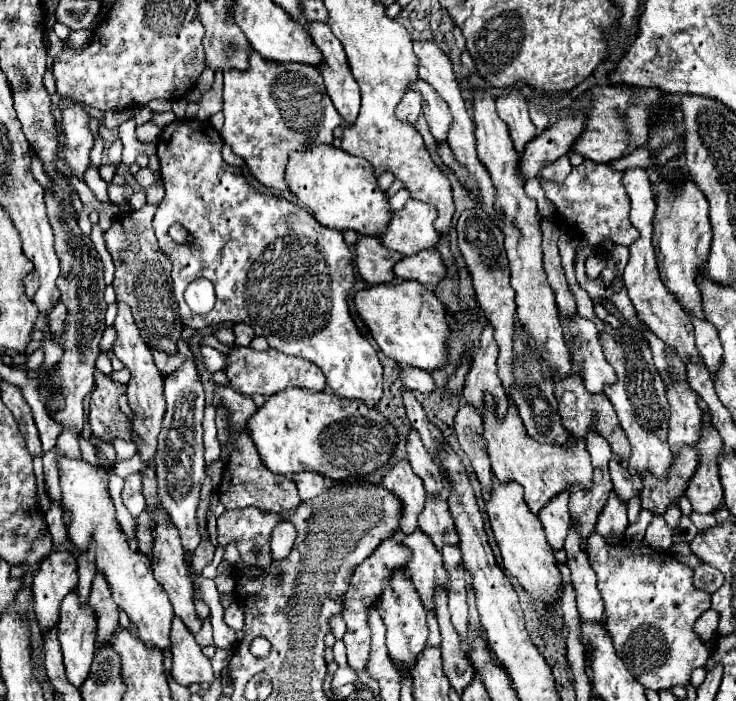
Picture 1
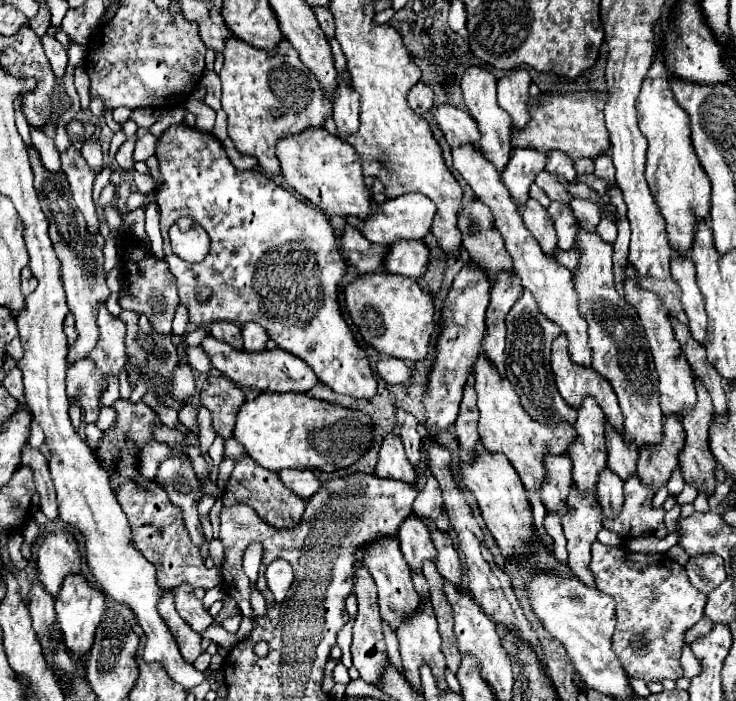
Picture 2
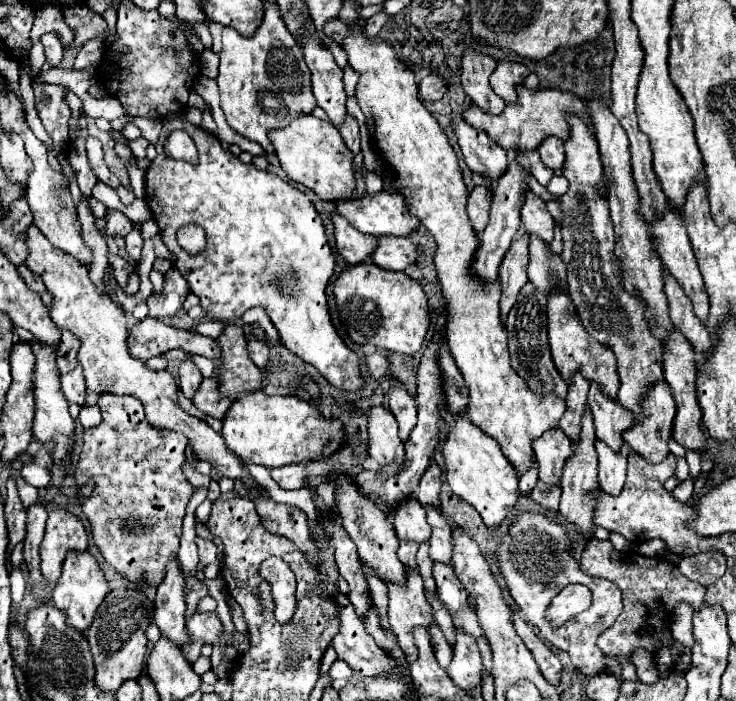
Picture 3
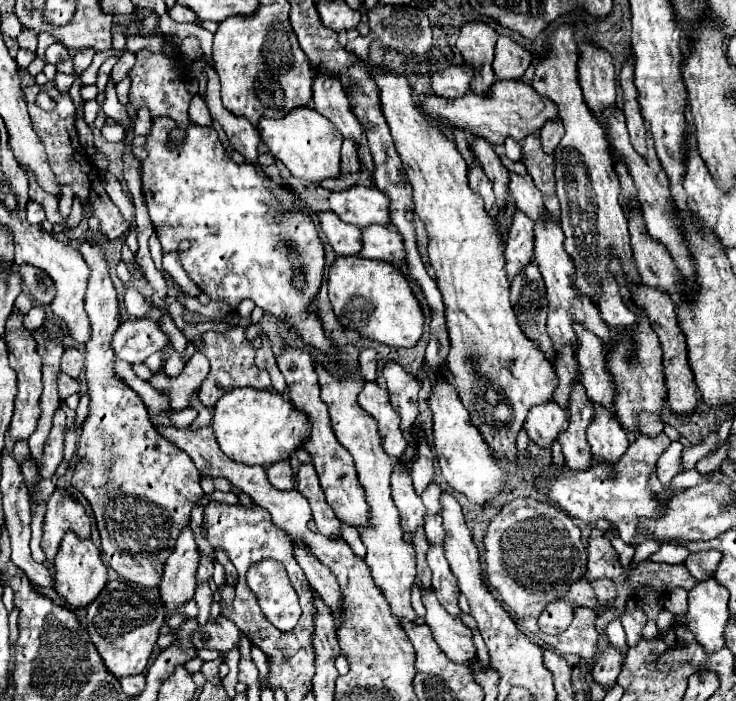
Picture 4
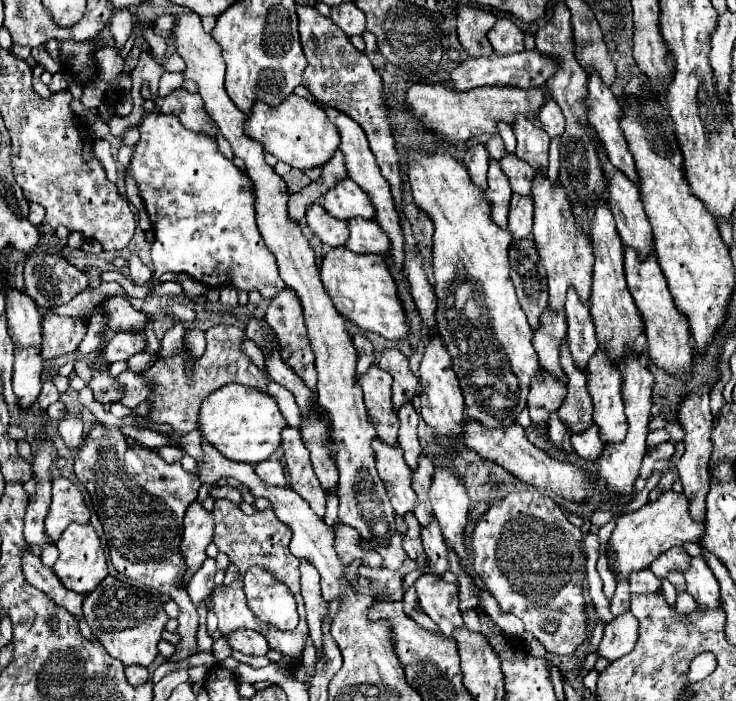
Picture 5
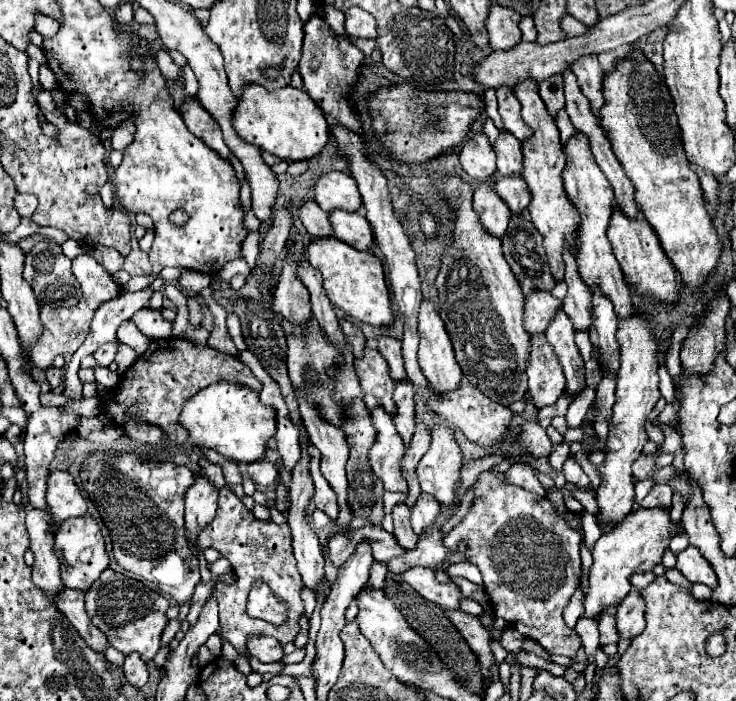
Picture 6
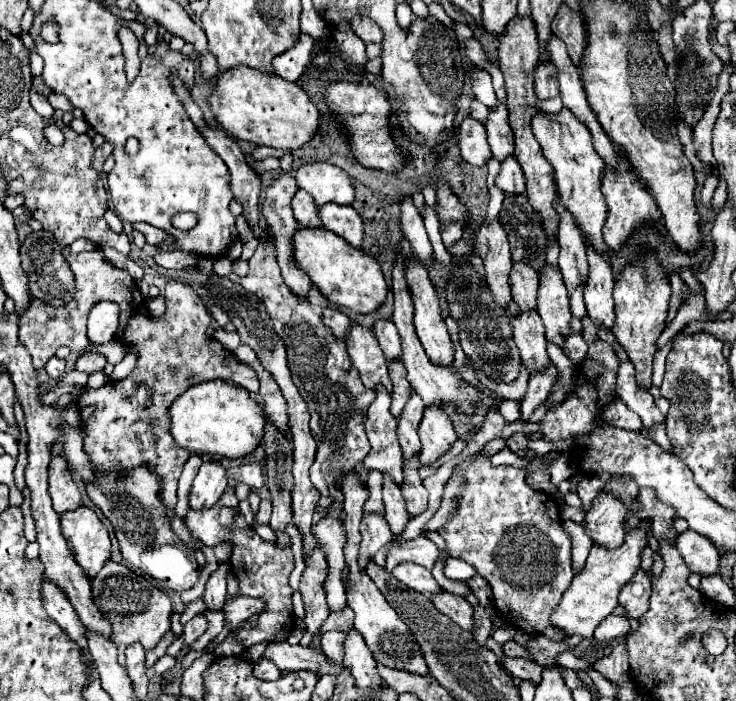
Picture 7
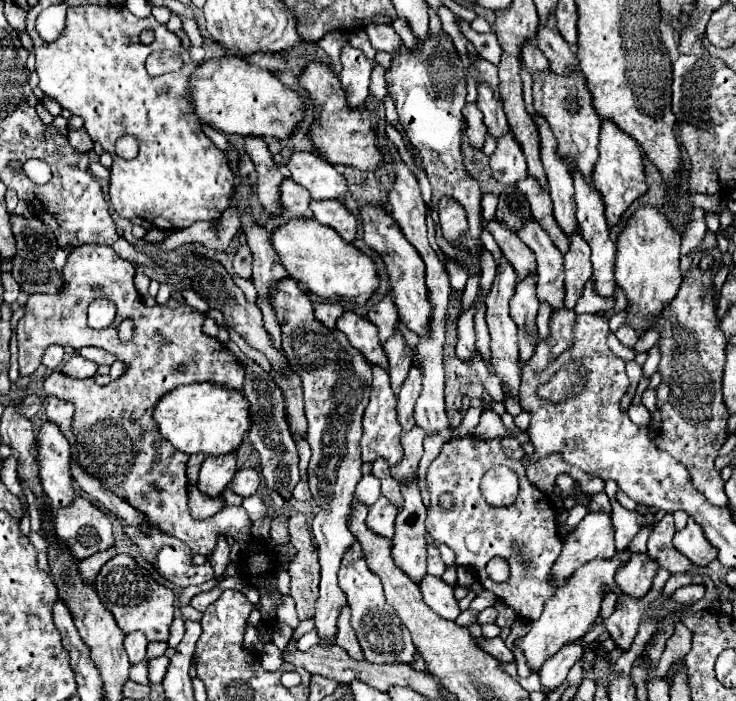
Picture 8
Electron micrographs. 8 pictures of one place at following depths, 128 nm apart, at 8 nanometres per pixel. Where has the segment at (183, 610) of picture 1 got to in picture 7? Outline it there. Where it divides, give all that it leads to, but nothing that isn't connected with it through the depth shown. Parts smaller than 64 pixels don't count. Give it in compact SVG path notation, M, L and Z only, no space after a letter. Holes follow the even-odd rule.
M270 642L266 652L266 658L270 658L280 670L308 670L318 676L322 674L334 674L338 676L344 668L338 664L332 664L328 656L320 648L302 646L302 644L288 644L288 642Z

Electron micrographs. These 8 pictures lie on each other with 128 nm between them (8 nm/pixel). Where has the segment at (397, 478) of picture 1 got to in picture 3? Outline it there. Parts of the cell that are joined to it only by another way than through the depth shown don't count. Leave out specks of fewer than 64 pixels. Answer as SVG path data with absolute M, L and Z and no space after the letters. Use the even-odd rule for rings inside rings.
M372 406L368 410L368 454L380 464L386 466L390 462L404 462L404 442L398 436L396 418L390 414L386 406Z

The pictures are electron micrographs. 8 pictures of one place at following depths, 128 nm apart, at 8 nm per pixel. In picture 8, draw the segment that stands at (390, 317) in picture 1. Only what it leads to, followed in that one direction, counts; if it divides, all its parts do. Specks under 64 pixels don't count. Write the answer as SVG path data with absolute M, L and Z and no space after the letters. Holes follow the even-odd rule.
M314 218L290 220L280 228L274 228L270 240L280 254L280 262L288 270L290 278L306 286L312 294L332 300L344 298L354 300L356 304L364 304L378 288L378 274L372 258L354 248L352 244L344 242L340 234L332 228L316 224Z

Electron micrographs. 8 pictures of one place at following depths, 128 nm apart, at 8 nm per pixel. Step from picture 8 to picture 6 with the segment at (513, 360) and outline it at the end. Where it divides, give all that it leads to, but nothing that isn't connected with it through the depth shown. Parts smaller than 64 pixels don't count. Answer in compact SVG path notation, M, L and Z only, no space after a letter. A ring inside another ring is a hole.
M484 182L484 184L476 186L474 210L476 210L484 230L488 230L496 238L504 236L506 226L508 226L508 218L510 218L510 208L496 194L494 182Z

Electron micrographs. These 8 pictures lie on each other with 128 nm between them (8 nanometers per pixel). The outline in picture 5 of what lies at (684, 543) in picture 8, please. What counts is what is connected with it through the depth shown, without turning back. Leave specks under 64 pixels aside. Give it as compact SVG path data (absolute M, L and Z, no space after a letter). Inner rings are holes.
M696 556L690 560L686 576L686 590L696 598L698 608L718 608L718 598L720 598L720 588L718 580L708 568L706 560L702 556Z

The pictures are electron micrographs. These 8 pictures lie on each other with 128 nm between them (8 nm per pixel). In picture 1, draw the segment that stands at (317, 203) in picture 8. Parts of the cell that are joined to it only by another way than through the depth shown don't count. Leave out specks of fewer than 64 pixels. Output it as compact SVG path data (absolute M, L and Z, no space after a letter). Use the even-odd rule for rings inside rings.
M428 250L428 252L418 252L416 256L404 256L400 262L396 262L394 274L398 278L416 280L432 288L444 278L446 268L442 264L440 254L434 250Z

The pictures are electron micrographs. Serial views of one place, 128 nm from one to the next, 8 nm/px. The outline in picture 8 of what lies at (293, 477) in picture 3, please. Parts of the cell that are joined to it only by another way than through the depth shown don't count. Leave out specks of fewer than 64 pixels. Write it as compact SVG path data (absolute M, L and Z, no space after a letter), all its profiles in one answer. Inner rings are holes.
M246 468L246 470L238 470L232 478L232 482L228 484L228 488L238 494L238 496L252 496L256 494L256 488L260 484L260 476L254 468Z

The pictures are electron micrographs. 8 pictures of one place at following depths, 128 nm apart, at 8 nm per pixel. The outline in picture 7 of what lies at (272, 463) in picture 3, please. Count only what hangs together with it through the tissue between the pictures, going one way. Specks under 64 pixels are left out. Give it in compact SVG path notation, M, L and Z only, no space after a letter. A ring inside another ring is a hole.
M224 380L200 382L188 388L174 402L170 412L170 432L176 444L188 452L212 454L224 458L242 458L250 454L264 432L264 410L250 396L248 390L228 384Z

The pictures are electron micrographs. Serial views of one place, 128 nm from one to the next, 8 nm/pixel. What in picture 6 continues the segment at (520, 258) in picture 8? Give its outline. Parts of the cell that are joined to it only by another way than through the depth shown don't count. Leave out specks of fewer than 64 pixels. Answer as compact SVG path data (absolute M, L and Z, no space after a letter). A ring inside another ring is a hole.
M528 292L524 300L524 328L528 334L544 332L554 312L562 306L550 292Z

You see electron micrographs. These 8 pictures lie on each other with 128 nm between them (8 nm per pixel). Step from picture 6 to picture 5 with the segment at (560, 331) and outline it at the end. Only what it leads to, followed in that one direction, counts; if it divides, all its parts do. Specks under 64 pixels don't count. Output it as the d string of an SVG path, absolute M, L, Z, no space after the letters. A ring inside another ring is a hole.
M568 338L560 344L560 364L568 378L568 394L558 410L560 420L570 426L572 432L580 432L592 424L592 398L588 396L588 378L576 364L572 364L572 354L568 352Z

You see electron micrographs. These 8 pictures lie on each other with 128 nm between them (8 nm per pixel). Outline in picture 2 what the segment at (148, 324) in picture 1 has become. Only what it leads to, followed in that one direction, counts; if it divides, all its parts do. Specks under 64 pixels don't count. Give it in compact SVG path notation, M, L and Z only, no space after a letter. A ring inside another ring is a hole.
M132 238L124 240L124 258L126 258L124 274L130 280L130 288L126 292L120 292L120 306L146 314L156 332L170 334L174 312L176 306L180 304L180 298L176 296L176 278L172 276L172 272L168 272L168 264L158 260L152 252L142 252L140 242Z

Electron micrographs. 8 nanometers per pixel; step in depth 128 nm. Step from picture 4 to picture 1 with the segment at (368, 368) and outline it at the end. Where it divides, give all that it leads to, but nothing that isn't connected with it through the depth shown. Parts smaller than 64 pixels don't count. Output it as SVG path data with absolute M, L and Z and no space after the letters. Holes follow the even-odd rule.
M412 366L400 368L400 382L402 386L410 390L420 390L420 392L432 392L434 390L434 380L428 372Z

